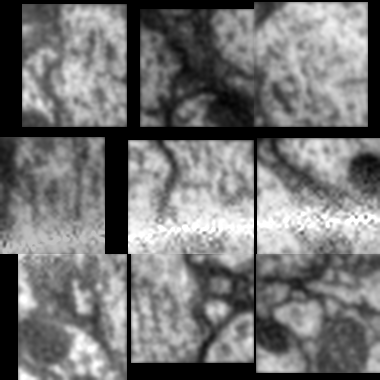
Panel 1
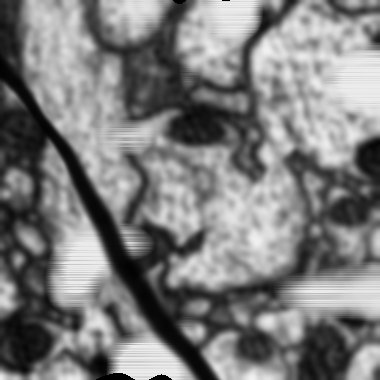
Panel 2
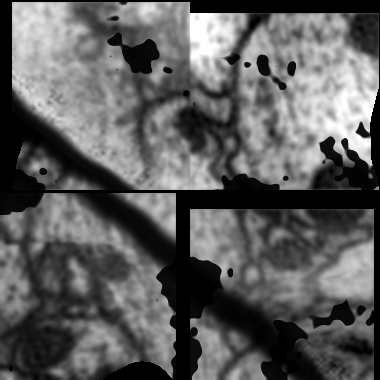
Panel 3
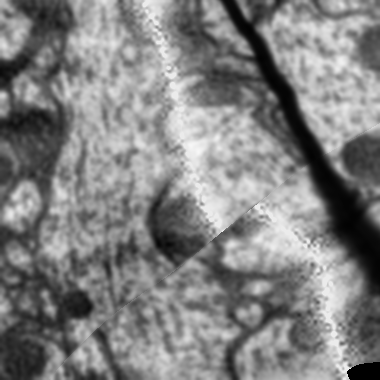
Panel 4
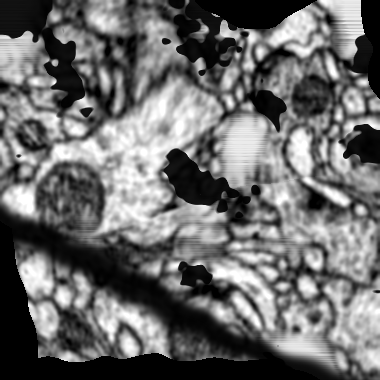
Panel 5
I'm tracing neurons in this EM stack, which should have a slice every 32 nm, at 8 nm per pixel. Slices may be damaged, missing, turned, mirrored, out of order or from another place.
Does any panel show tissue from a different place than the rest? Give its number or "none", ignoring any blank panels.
5

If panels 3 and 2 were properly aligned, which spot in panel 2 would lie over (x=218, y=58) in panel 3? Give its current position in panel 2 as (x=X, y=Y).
(x=227, y=57)

